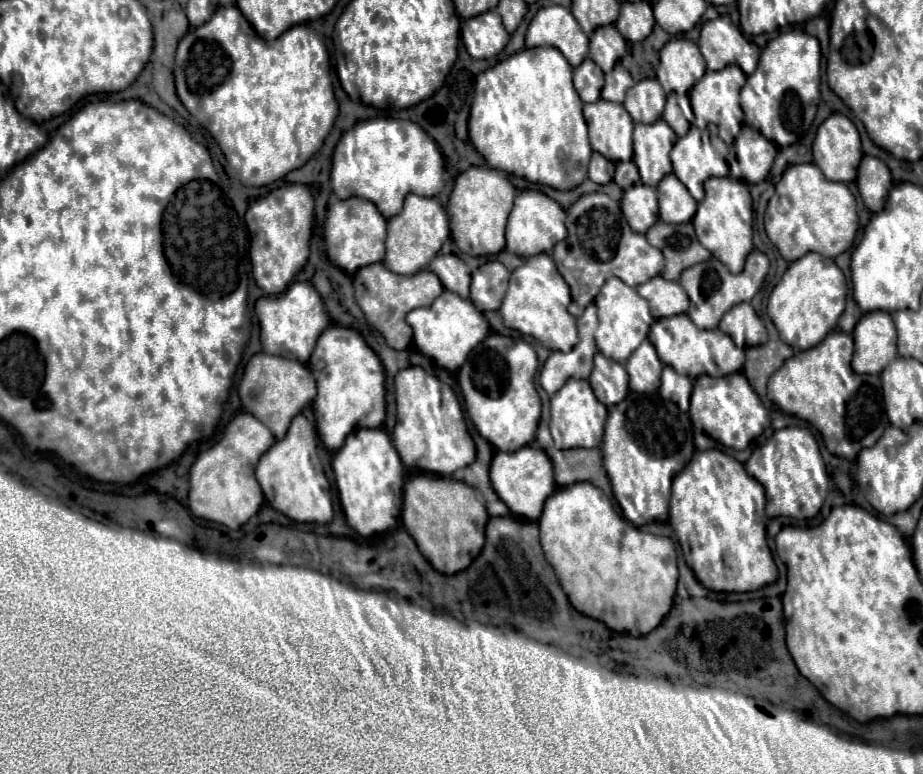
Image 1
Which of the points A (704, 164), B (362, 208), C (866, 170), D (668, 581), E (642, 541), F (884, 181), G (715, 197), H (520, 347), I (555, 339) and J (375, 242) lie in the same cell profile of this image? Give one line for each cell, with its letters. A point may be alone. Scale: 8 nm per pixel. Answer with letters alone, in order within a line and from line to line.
A
B J
C F
D E
G
H
I

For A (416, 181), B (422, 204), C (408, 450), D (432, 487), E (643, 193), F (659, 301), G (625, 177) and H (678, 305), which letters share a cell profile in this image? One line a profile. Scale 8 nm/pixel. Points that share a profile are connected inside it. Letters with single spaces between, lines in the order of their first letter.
A
B
C
D
E
F H
G

